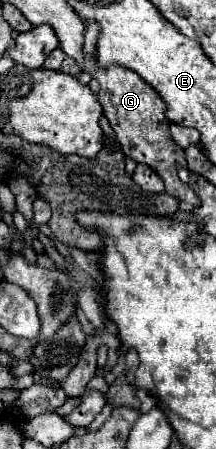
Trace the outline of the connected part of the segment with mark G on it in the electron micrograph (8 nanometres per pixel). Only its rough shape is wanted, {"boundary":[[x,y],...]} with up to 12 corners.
{"boundary":[[125,66],[101,68],[99,100],[121,150],[165,192],[199,206],[161,96]]}

